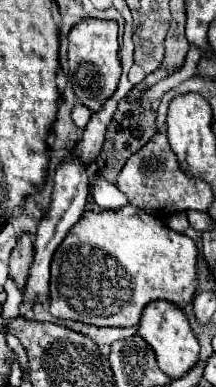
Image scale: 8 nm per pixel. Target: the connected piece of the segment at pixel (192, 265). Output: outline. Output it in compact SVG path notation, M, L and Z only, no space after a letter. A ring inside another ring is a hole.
M133 205L123 207L123 211L91 209L71 227L67 239L63 239L53 255L49 313L59 319L75 319L97 327L135 327L151 301L165 299L185 309L195 297L197 283L197 247L191 237L169 229L161 219Z

